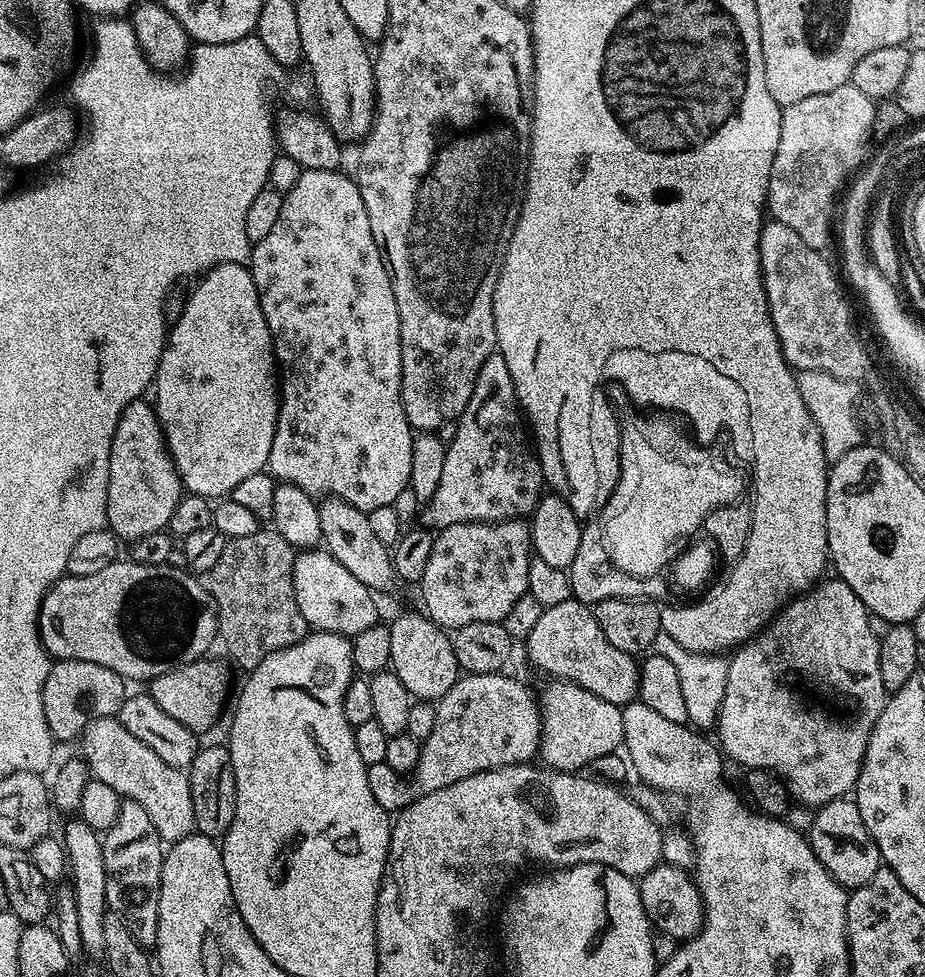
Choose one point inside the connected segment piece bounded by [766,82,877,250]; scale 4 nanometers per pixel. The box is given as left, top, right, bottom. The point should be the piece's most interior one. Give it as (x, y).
(822, 139)

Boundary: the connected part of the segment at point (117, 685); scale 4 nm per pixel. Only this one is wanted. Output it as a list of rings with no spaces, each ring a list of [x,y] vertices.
[[[56,660],[50,674],[46,674],[46,686],[42,686],[42,710],[53,741],[72,740],[75,736],[77,739],[93,720],[115,717],[126,695],[124,687],[124,677],[110,670],[110,666],[81,660]]]

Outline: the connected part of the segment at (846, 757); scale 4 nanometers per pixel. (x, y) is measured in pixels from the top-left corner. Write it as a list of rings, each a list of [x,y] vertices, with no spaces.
[[[825,579],[809,588],[807,592],[797,596],[795,600],[789,600],[748,643],[741,644],[731,653],[726,674],[726,694],[722,698],[720,719],[717,720],[714,729],[718,747],[729,761],[732,759],[734,763],[741,764],[744,770],[761,768],[775,774],[782,781],[789,797],[795,803],[797,800],[800,804],[809,804],[809,809],[812,810],[831,800],[847,797],[855,789],[860,767],[866,754],[868,735],[874,730],[874,722],[878,722],[878,714],[882,714],[886,699],[886,693],[882,686],[882,666],[878,666],[880,636],[874,630],[870,630],[868,607],[864,605],[862,598],[858,598],[858,594],[854,594],[854,590],[850,590],[850,586],[846,586],[844,580],[831,579]]]

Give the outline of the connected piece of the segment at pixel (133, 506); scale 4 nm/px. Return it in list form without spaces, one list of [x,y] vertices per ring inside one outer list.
[[[141,398],[126,406],[111,440],[107,527],[124,542],[135,542],[147,534],[167,529],[174,509],[184,495],[156,409],[146,401]]]

